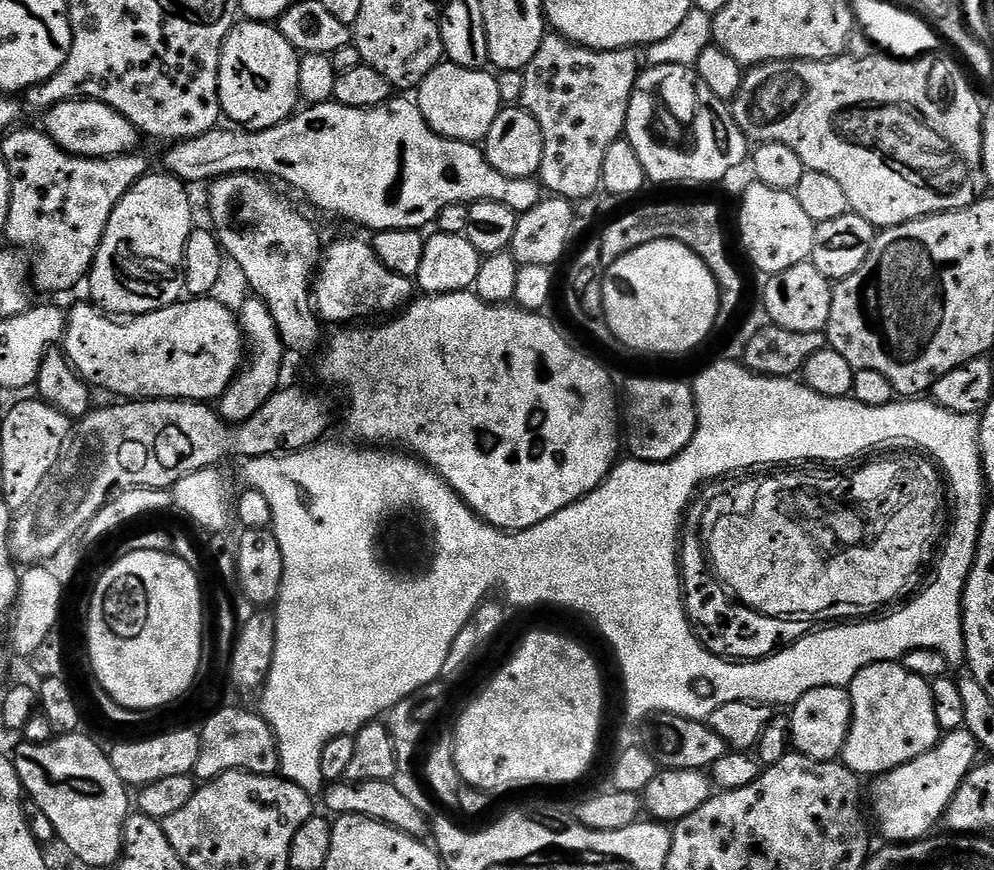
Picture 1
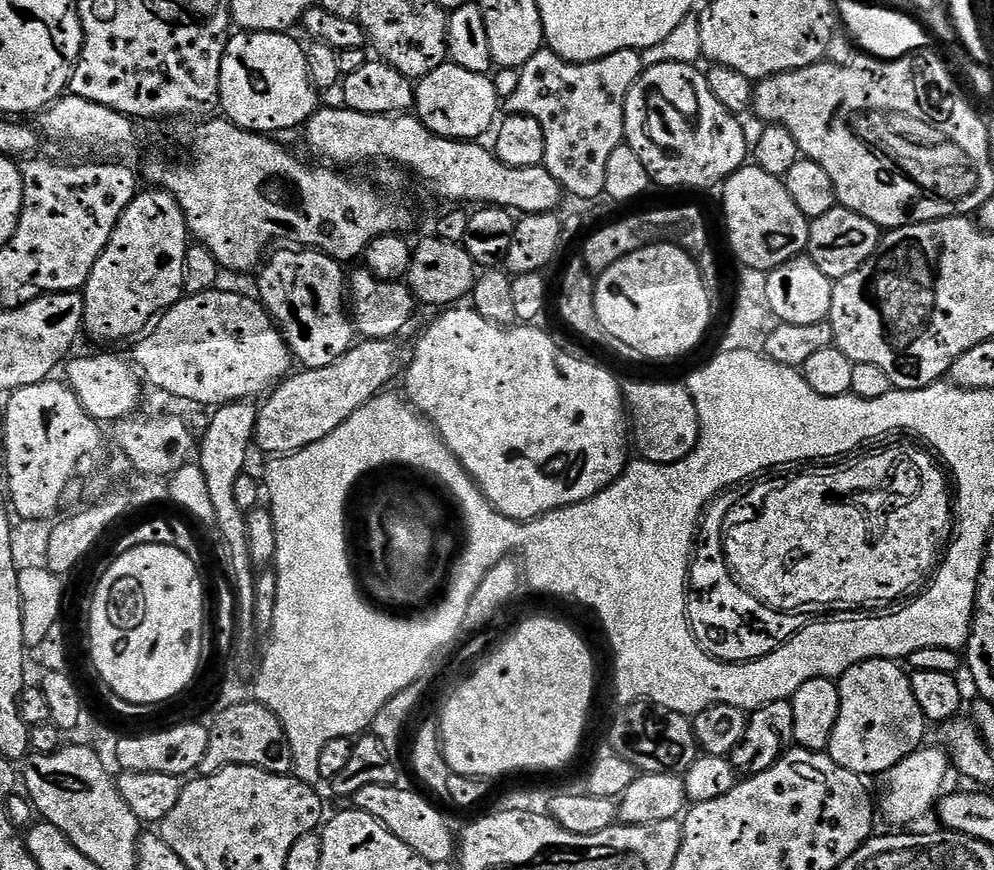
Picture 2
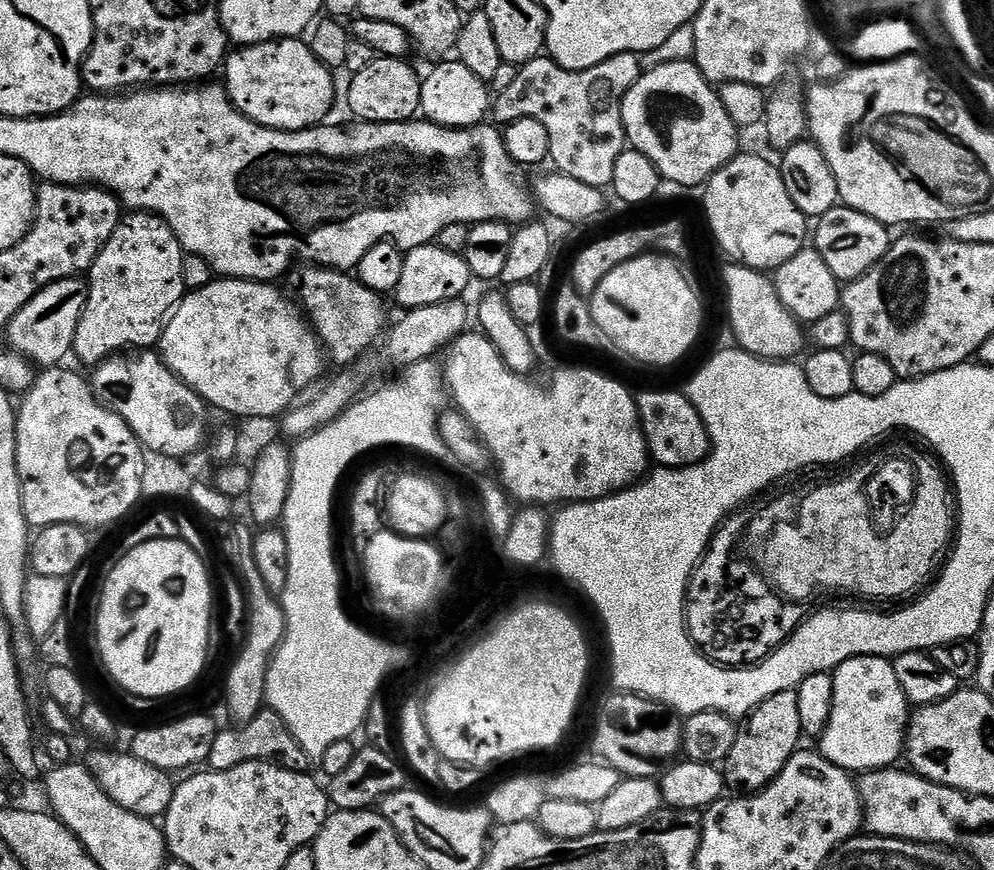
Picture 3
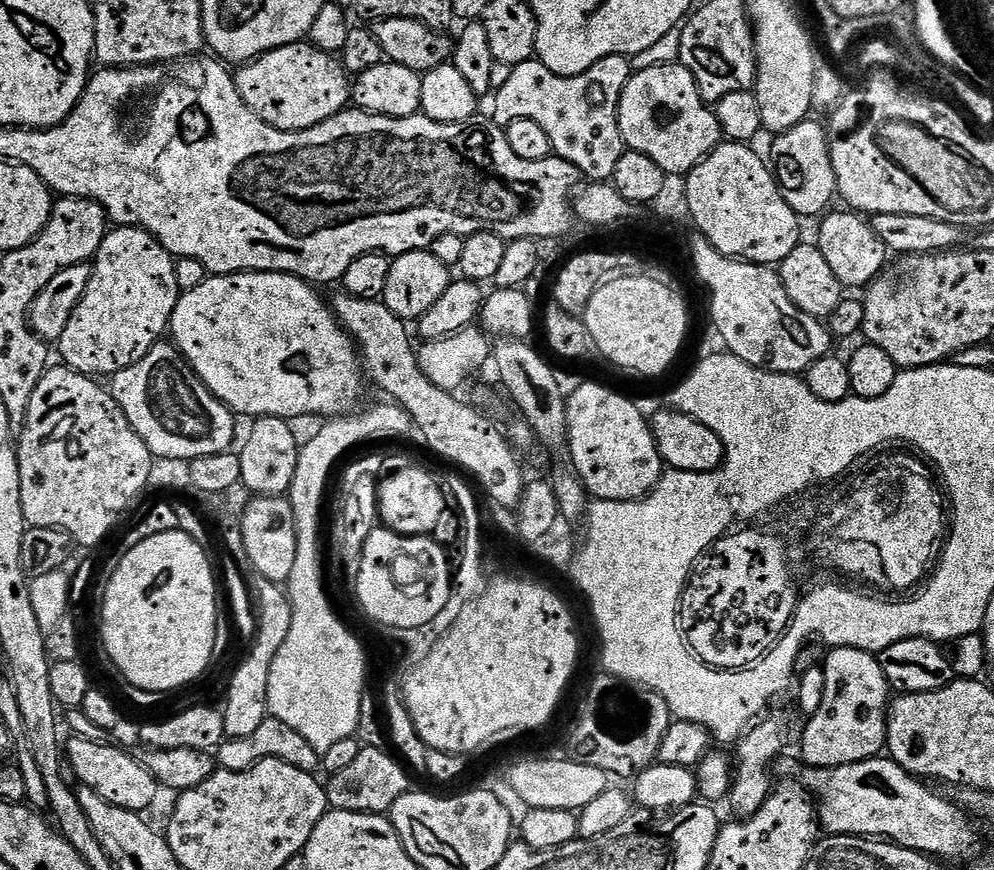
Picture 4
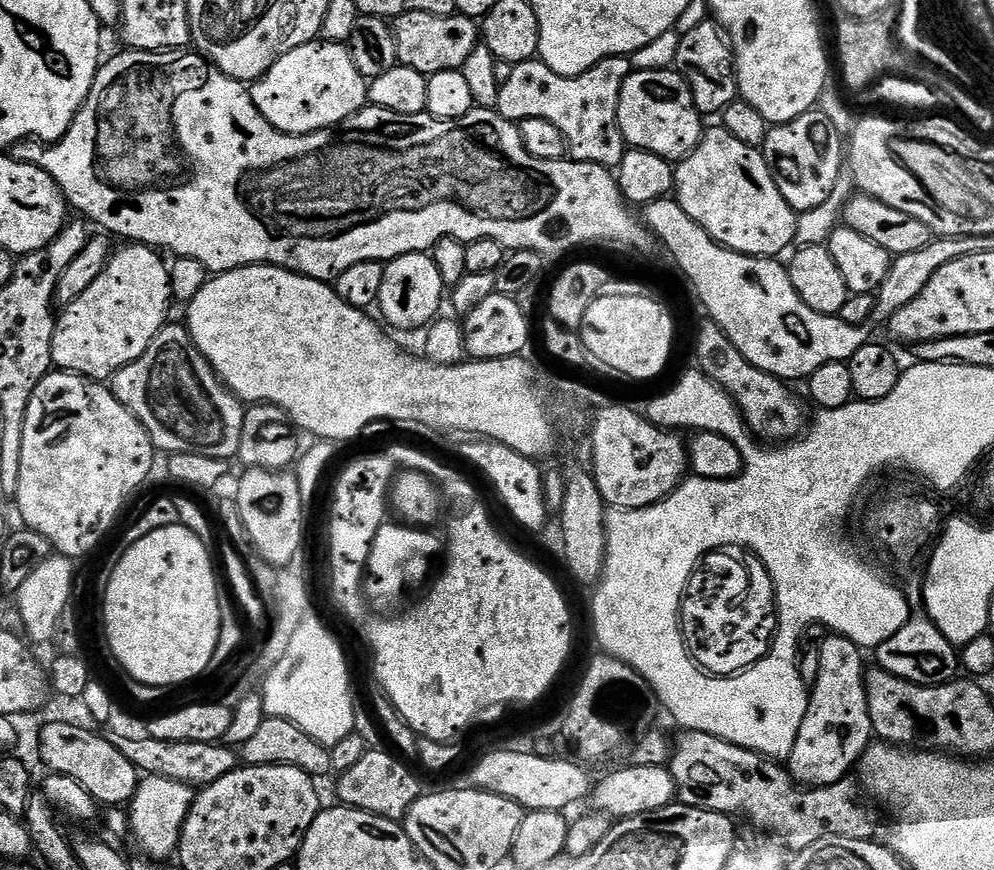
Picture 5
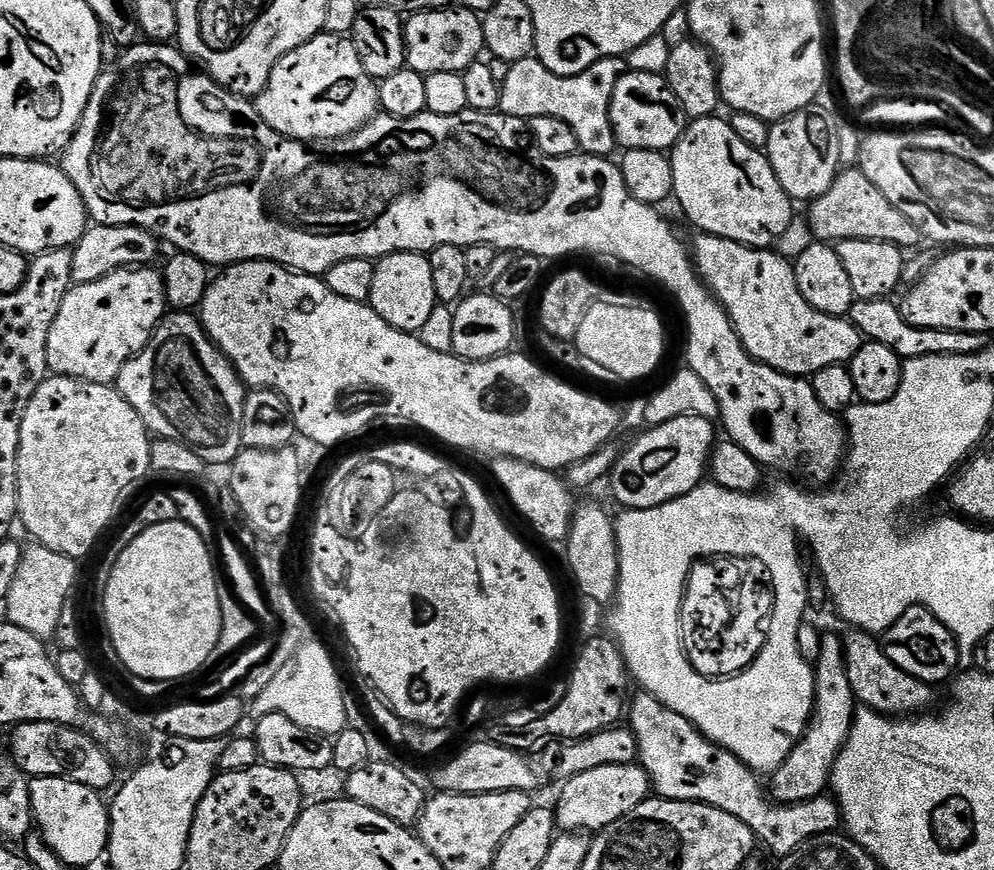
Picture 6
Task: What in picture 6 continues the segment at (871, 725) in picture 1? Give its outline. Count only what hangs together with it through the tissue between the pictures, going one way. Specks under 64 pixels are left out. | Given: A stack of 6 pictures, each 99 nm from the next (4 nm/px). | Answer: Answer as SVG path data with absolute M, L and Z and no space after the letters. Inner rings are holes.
M825 631L822 635L822 654L814 666L816 673L816 707L808 722L804 737L782 762L778 771L771 773L770 796L778 804L801 804L821 795L829 787L832 767L852 728L852 717L858 711L856 695L852 693L850 678L846 676L844 642L839 635Z

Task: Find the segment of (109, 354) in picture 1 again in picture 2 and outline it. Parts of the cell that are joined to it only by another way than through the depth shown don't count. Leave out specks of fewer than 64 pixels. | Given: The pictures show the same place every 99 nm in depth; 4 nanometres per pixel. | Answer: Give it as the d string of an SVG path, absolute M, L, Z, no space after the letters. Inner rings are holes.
M213 290L197 296L185 295L159 317L155 327L140 342L136 348L136 356L134 355L134 364L142 373L143 379L180 400L189 400L192 404L219 406L233 404L235 400L252 402L257 399L255 396L267 397L294 368L292 351L284 340L284 333L277 328L276 321L259 299L244 297L242 294Z

